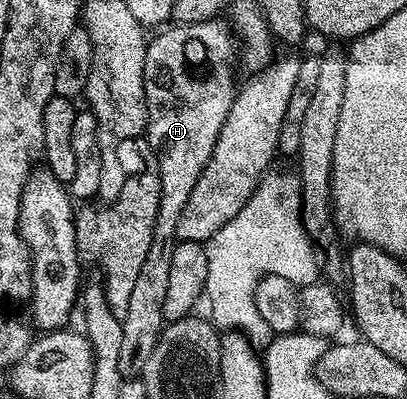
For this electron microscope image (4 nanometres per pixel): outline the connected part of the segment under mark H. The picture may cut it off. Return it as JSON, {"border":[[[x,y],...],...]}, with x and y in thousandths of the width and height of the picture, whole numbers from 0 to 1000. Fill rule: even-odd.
{"border":[[[545,45],[479,60],[430,58],[428,70],[418,68],[400,68],[391,90],[366,93],[354,135],[354,351],[369,358],[388,409],[393,526],[383,536],[373,617],[364,617],[364,639],[344,667],[314,777],[297,794],[305,860],[295,865],[295,927],[310,947],[346,945],[398,840],[398,769],[413,739],[413,684],[423,667],[423,627],[437,602],[442,536],[472,489],[472,466],[482,466],[501,416],[511,416],[511,396],[521,396],[521,376],[580,238],[572,190],[590,110],[572,68]]]}

